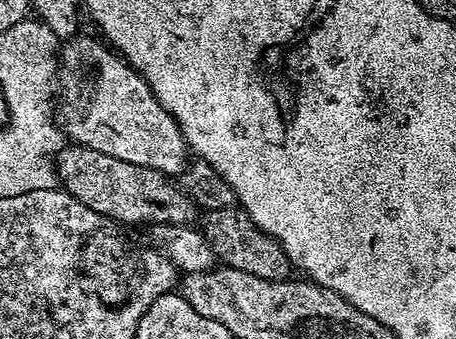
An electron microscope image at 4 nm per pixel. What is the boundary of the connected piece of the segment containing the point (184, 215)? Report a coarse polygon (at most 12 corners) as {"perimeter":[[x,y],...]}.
{"perimeter":[[60,148],[64,190],[106,218],[192,226],[199,209],[161,171]]}

